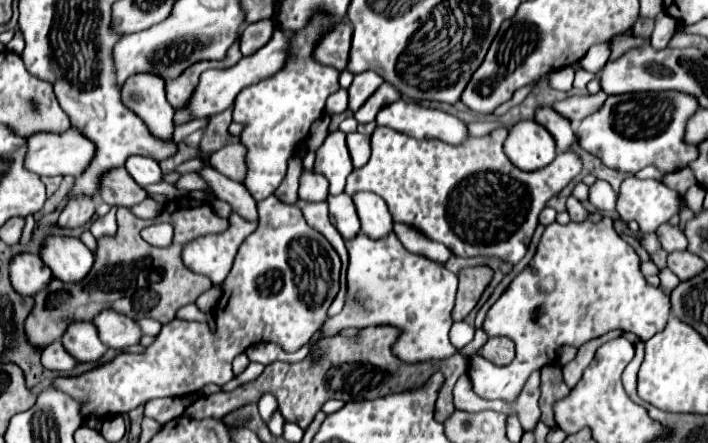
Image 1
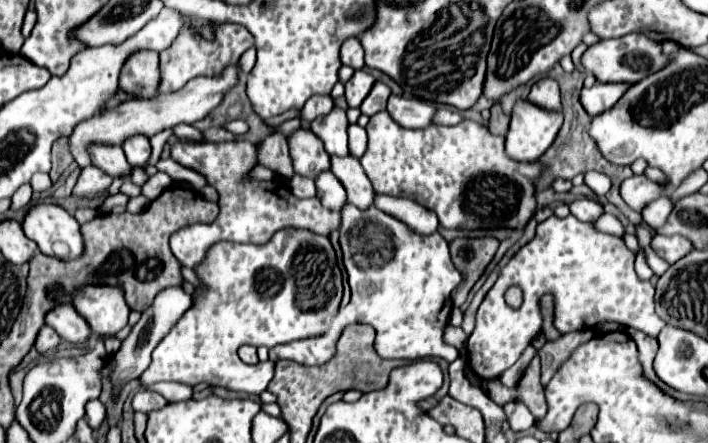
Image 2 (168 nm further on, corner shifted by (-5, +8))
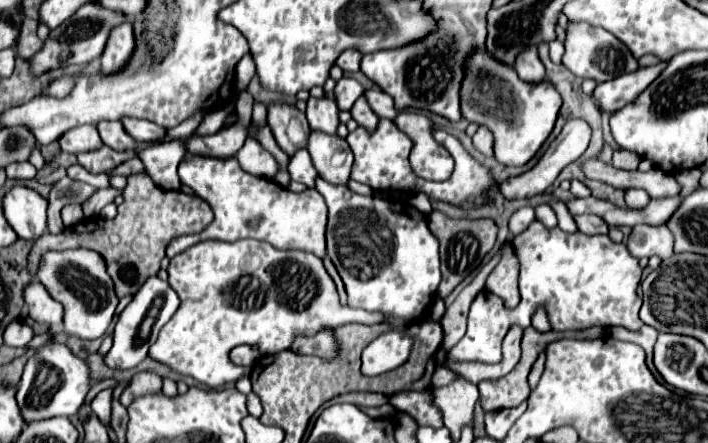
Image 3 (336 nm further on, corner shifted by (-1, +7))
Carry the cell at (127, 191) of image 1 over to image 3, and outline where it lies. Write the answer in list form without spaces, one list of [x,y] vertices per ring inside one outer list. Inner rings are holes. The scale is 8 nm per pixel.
[[[77,126],[67,134],[63,134],[59,144],[65,152],[79,154],[79,152],[91,152],[93,148],[101,148],[103,140],[95,126]]]

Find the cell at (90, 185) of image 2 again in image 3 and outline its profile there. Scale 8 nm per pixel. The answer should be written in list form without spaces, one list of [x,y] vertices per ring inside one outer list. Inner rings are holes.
[[[103,146],[93,152],[81,152],[77,156],[77,160],[91,174],[101,174],[101,172],[109,174],[113,168],[117,168],[119,164],[123,164],[125,160],[129,160],[133,156],[135,156],[135,152],[113,152],[113,148]]]

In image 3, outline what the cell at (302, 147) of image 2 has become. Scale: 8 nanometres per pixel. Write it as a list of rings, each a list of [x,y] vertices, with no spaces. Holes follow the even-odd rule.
[[[287,104],[269,106],[267,120],[279,148],[287,156],[293,156],[293,152],[297,152],[299,148],[307,148],[311,128],[307,124],[305,114],[299,112],[295,106]]]

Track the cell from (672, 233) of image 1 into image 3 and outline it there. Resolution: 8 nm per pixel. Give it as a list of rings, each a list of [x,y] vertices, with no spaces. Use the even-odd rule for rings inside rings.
[[[631,188],[629,192],[625,192],[625,200],[627,200],[627,206],[629,206],[631,210],[641,210],[641,208],[645,208],[645,206],[649,204],[651,198],[649,198],[649,194]]]

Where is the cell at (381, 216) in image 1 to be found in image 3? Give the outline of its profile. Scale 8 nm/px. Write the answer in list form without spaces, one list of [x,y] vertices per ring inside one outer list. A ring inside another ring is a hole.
[[[311,132],[307,150],[323,180],[335,186],[347,186],[351,178],[353,152],[343,138],[323,132]]]

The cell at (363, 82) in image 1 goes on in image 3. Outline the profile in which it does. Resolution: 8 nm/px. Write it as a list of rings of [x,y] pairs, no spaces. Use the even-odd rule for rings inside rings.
[[[343,76],[335,86],[335,100],[339,110],[351,110],[351,106],[361,94],[363,94],[363,86],[351,76]]]

